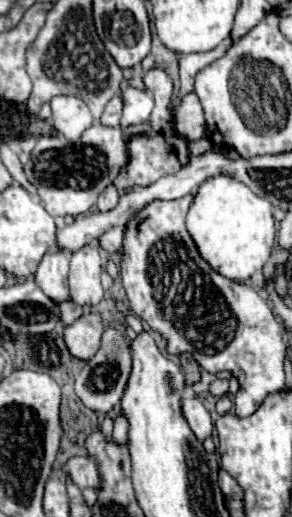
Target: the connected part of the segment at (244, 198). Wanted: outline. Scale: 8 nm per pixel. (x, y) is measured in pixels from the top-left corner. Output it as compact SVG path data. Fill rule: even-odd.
M214 176L198 188L186 216L186 228L196 242L200 256L216 272L220 272L222 276L234 282L246 282L254 276L254 272L260 272L270 260L270 254L276 246L276 220L272 216L272 204L268 200L262 200L258 194L254 194L246 184L232 180L228 176Z

